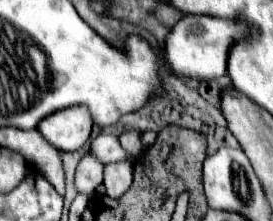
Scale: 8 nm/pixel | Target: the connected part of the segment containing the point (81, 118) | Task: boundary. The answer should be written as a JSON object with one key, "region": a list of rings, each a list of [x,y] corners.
{"region":[[[73,106],[49,114],[37,124],[37,130],[57,150],[75,152],[89,140],[91,126],[89,110],[85,106]]]}

